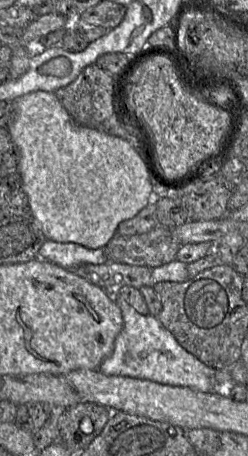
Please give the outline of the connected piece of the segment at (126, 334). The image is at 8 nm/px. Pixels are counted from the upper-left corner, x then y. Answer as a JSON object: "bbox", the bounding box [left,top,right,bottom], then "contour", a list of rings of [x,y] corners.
{"bbox":[99,292,218,392],"contour":[[[118,292],[112,293],[119,306],[123,328],[115,339],[114,349],[100,365],[99,371],[105,375],[127,376],[150,380],[160,384],[189,387],[199,392],[218,392],[217,370],[205,365],[186,351],[176,338],[152,316],[139,314]]]}

